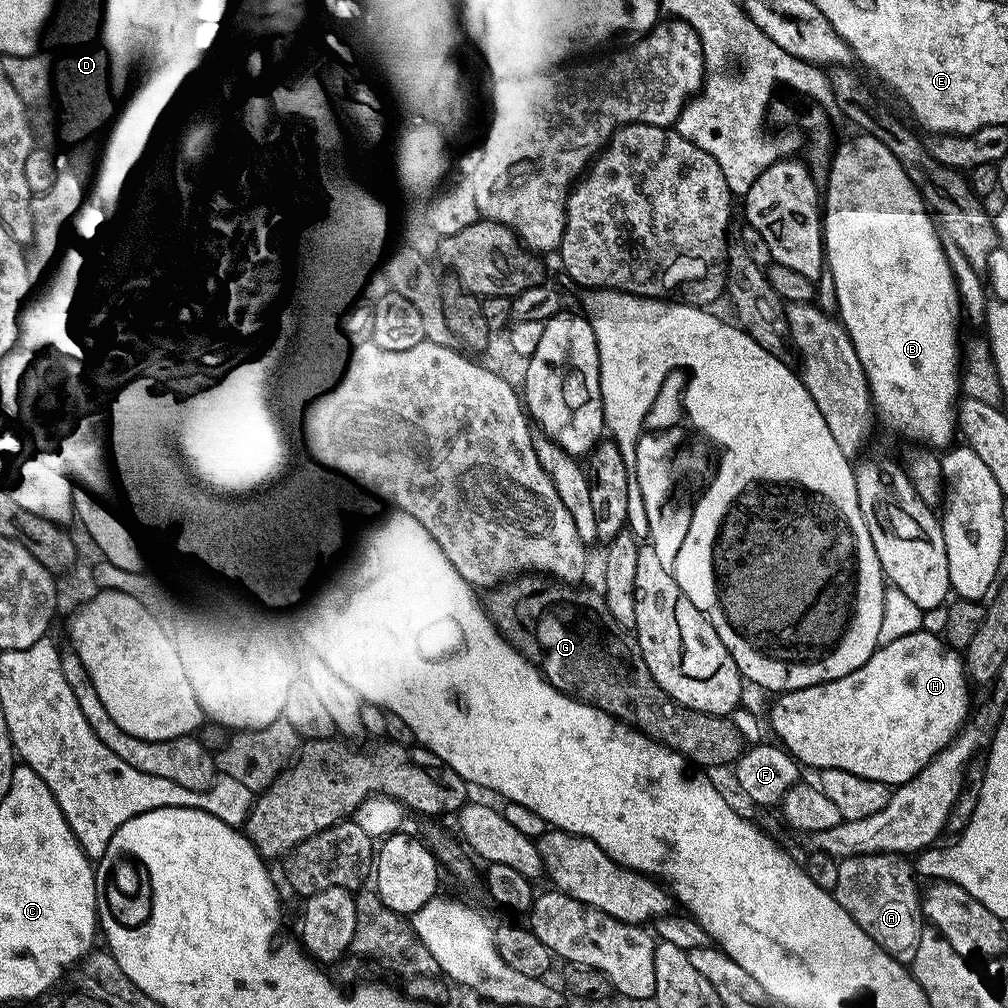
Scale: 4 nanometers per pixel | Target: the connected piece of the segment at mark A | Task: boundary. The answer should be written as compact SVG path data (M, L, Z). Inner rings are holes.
M875 852L865 856L846 856L836 868L836 900L858 926L886 954L901 962L911 961L916 938L922 931L918 919L918 900L912 897L914 868L903 855ZM916 916L917 920L916 921Z

